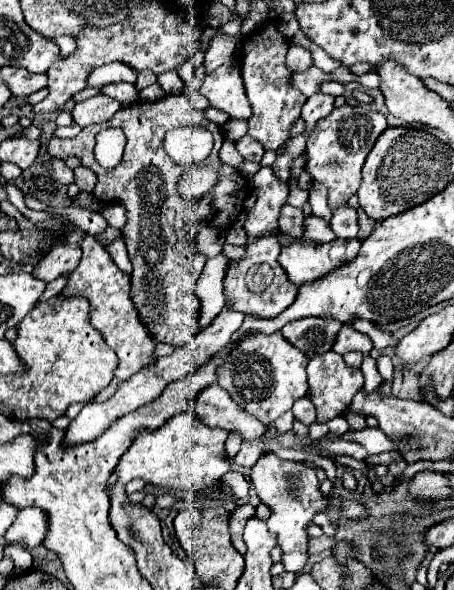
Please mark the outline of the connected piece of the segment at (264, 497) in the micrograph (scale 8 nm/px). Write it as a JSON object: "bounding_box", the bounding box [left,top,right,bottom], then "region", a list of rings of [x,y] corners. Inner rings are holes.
{"bounding_box":[251,452,329,574],"region":[[[269,452],[269,454],[261,456],[259,462],[251,468],[251,484],[257,492],[257,496],[261,498],[261,502],[271,508],[267,526],[269,526],[269,532],[273,532],[277,536],[277,544],[283,550],[281,562],[283,562],[285,570],[299,574],[309,558],[307,528],[313,524],[315,514],[329,510],[327,496],[321,494],[321,490],[319,490],[315,470],[307,464],[281,460],[273,452]]]}

